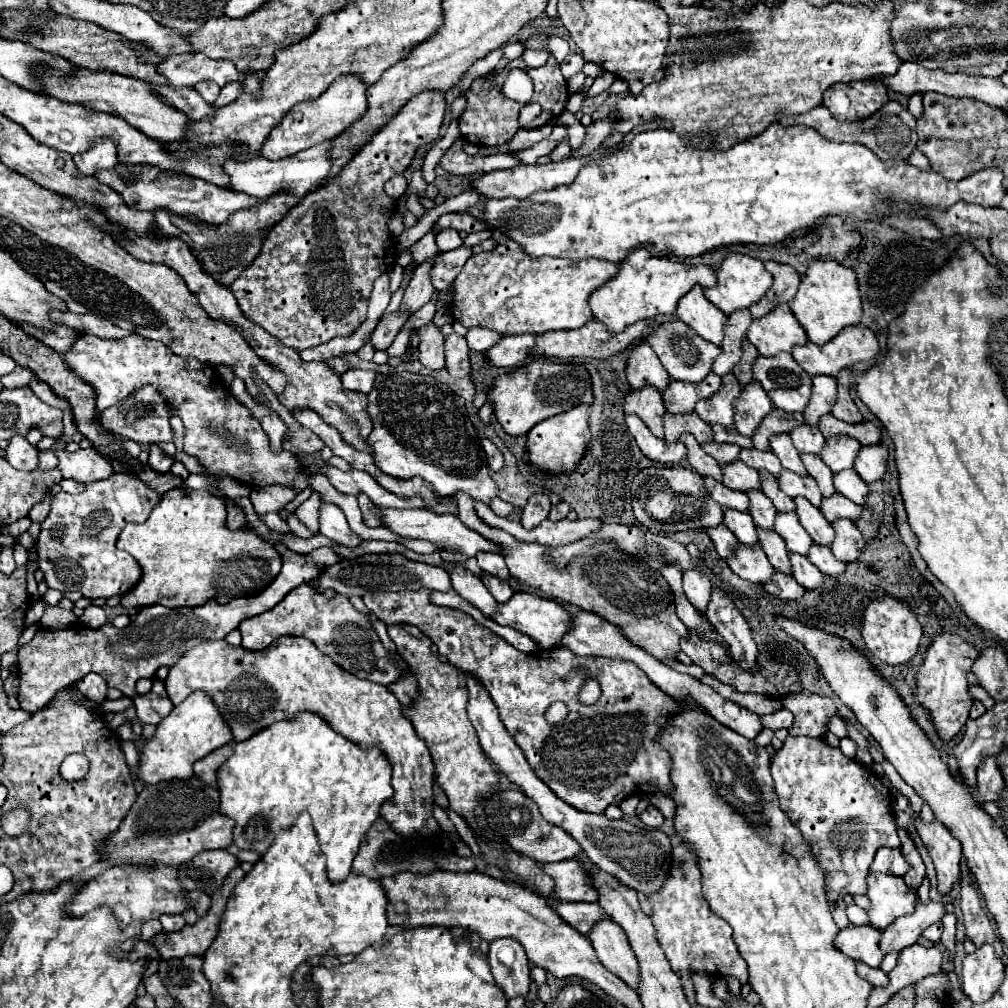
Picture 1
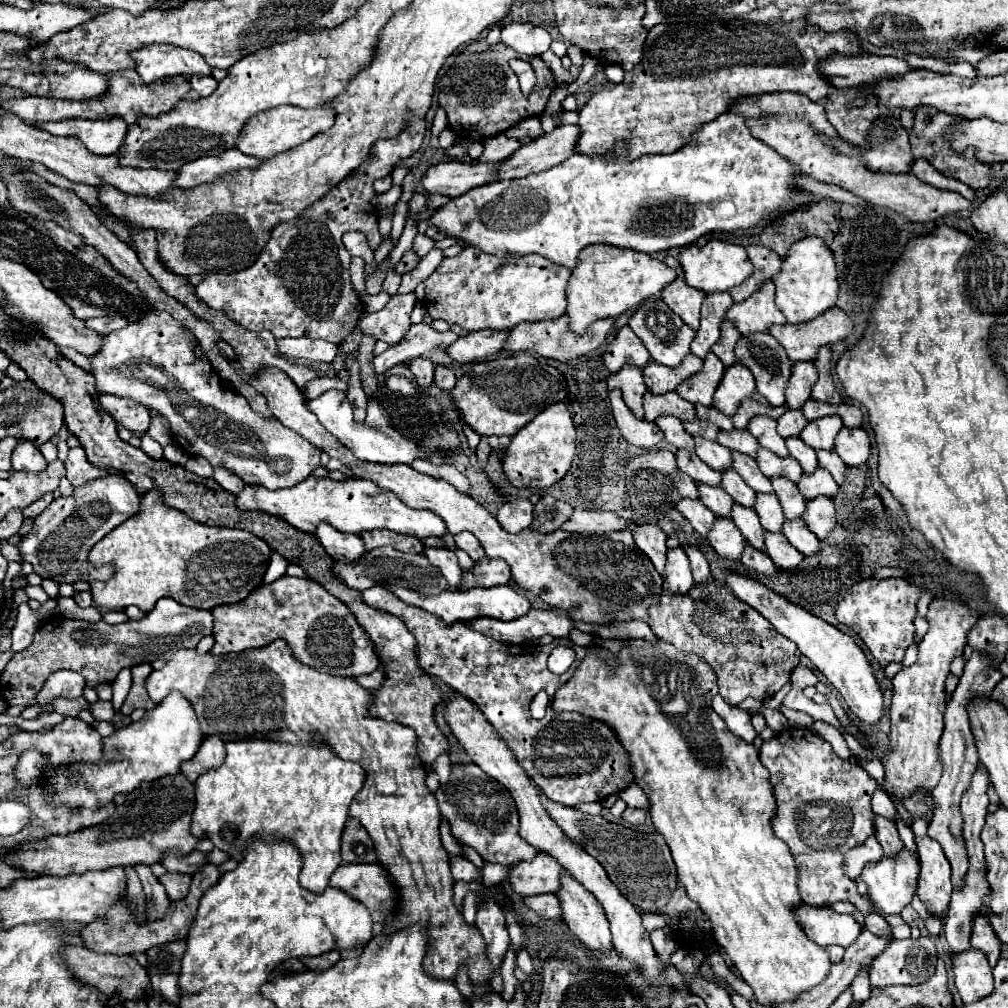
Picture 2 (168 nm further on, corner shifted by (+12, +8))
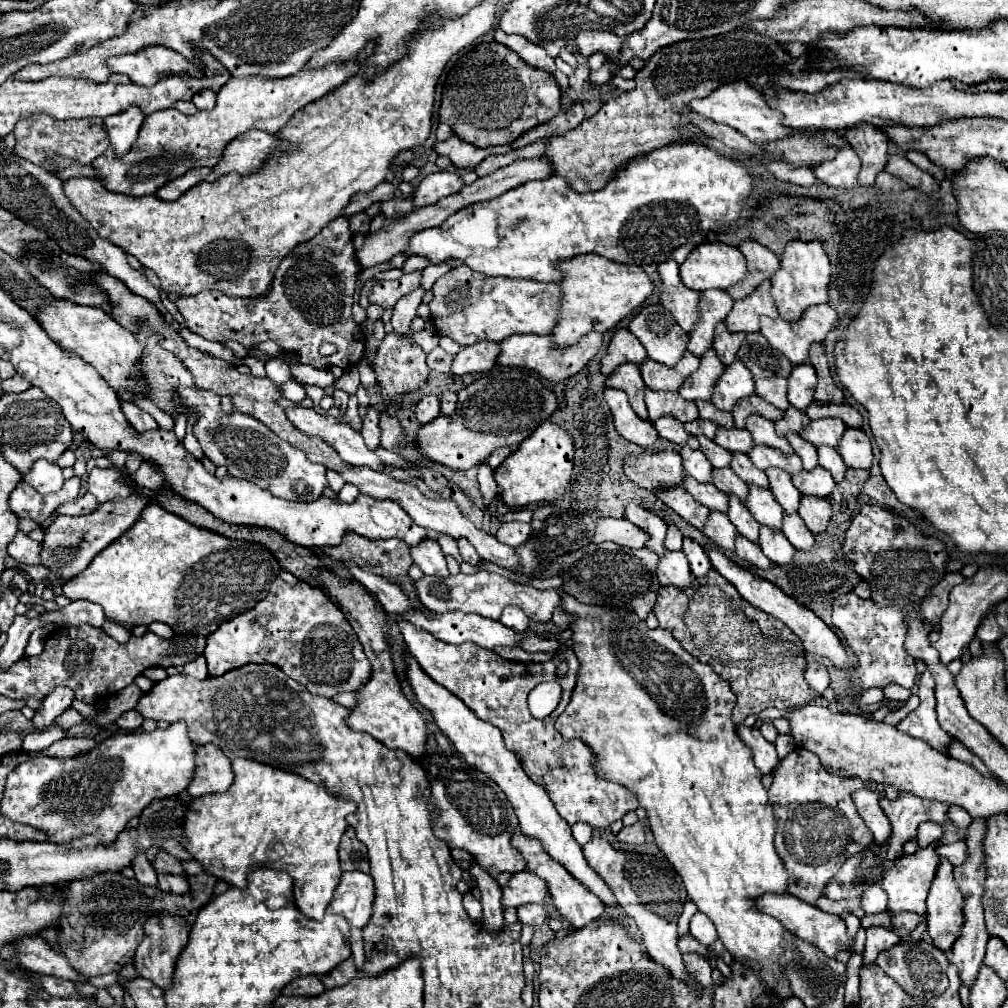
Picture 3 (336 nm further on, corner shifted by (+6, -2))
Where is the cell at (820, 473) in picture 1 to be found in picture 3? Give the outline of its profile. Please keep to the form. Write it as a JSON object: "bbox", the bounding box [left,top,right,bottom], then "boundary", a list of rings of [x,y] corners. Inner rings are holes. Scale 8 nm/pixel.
{"bbox":[786,434,818,470],"boundary":[[[788,434],[786,440],[788,440],[790,446],[794,448],[794,452],[802,458],[804,470],[814,470],[814,468],[818,466],[818,454],[816,454],[816,448],[812,448],[810,442],[806,442],[804,438],[800,438],[798,434]]]}

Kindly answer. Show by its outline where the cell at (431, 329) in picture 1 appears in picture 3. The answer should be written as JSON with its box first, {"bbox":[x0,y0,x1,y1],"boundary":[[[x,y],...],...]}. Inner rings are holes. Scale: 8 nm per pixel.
{"bbox":[416,396,440,424],"boundary":[[[424,396],[418,404],[416,404],[416,418],[420,424],[426,424],[430,420],[434,420],[440,414],[440,400],[438,396]]]}

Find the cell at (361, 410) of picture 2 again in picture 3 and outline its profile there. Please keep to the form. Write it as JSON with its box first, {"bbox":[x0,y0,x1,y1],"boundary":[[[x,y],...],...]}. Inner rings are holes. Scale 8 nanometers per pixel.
{"bbox":[362,406,380,448],"boundary":[[[372,406],[366,408],[366,416],[364,416],[364,424],[362,424],[362,438],[364,438],[366,446],[370,446],[370,448],[378,448],[378,444],[380,444],[378,412]]]}

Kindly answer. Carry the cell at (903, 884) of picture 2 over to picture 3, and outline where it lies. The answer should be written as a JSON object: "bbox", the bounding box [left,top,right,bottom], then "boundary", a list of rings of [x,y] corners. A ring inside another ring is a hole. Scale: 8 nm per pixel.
{"bbox":[880,844,940,914],"boundary":[[[930,844],[926,848],[918,848],[914,854],[900,856],[898,862],[890,870],[886,870],[880,878],[882,890],[888,894],[888,910],[890,912],[916,912],[926,914],[926,896],[930,890],[930,882],[936,874],[940,856],[936,854],[936,844]]]}

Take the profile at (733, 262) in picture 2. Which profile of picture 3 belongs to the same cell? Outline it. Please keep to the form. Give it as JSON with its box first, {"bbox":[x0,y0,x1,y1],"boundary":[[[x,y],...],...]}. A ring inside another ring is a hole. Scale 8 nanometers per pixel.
{"bbox":[680,244,748,292],"boundary":[[[700,244],[680,266],[682,282],[698,292],[720,288],[728,290],[732,284],[744,280],[748,272],[746,260],[738,248],[728,244]]]}

